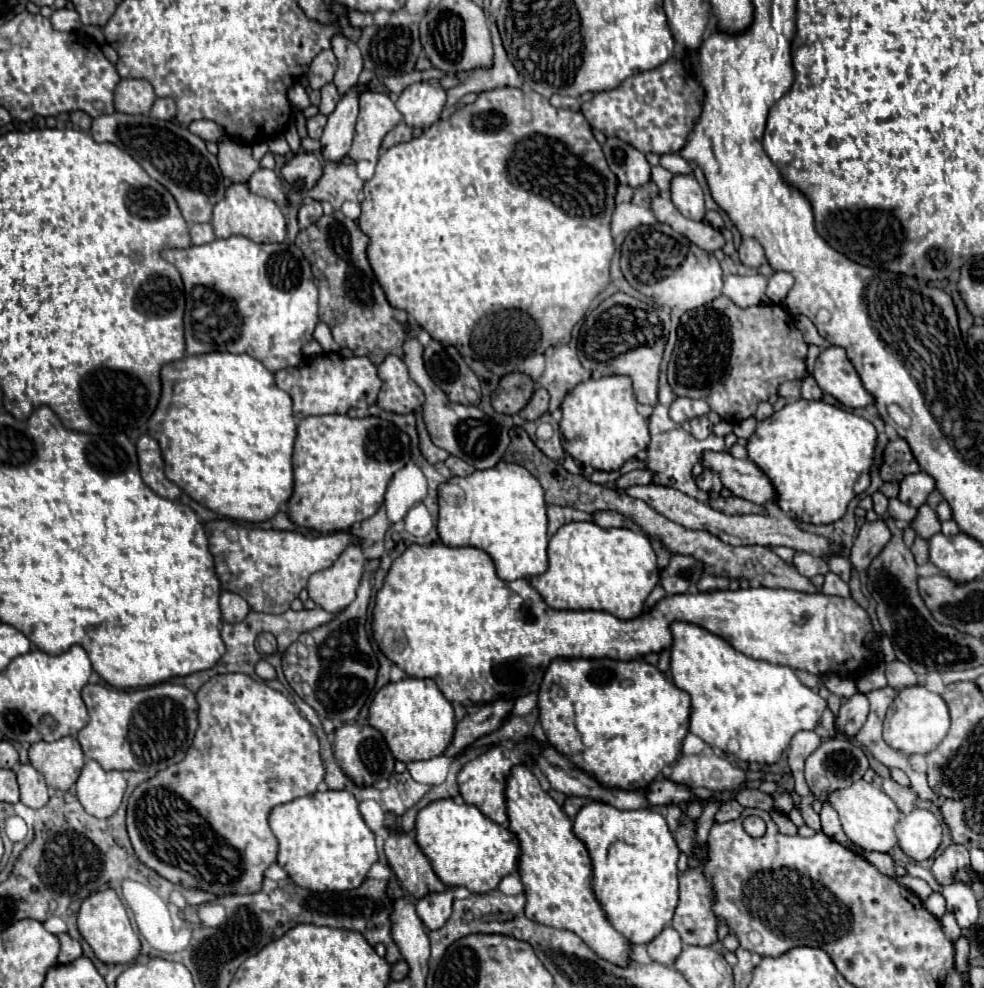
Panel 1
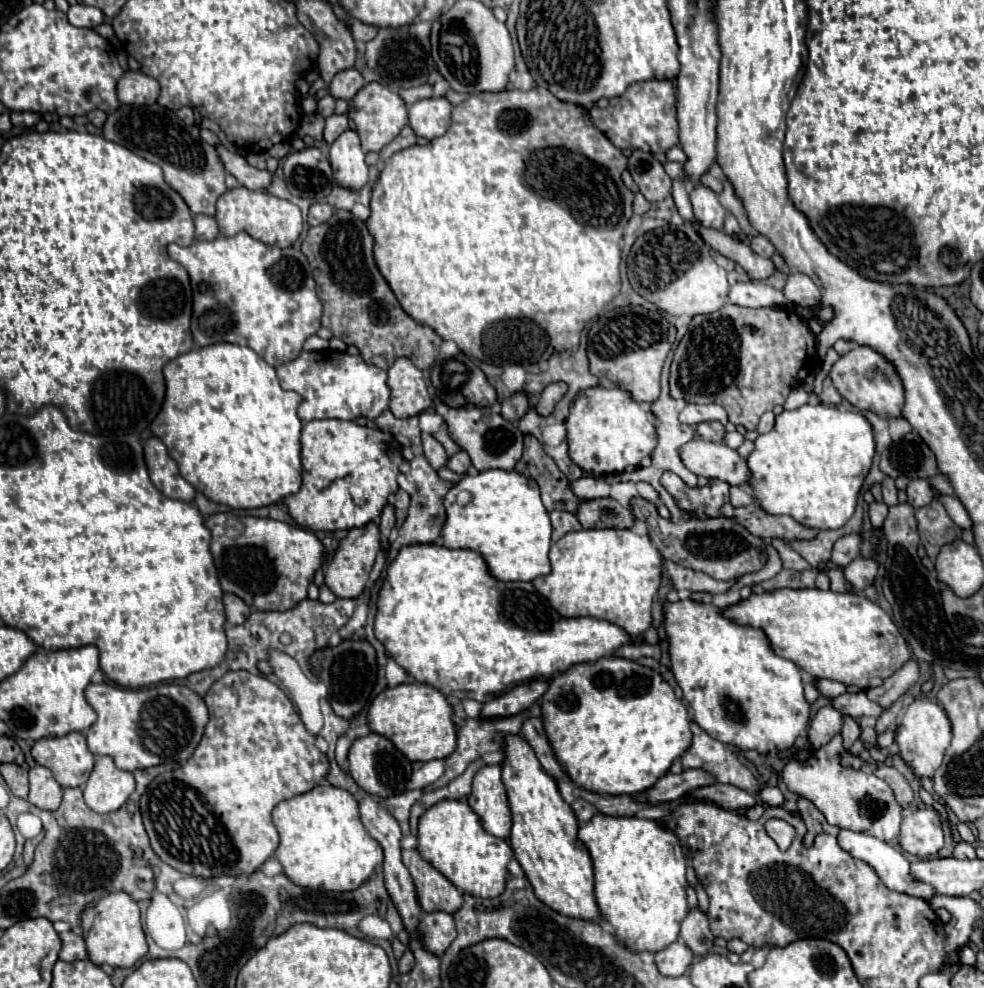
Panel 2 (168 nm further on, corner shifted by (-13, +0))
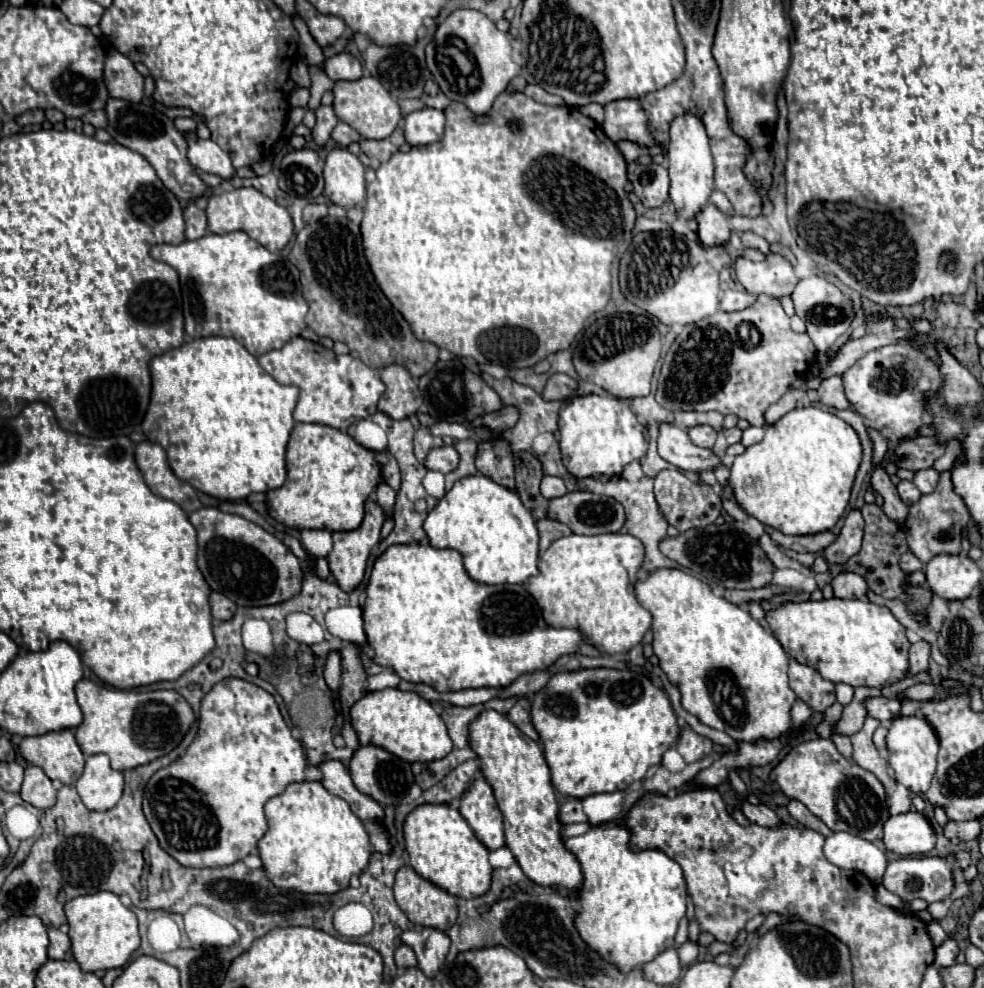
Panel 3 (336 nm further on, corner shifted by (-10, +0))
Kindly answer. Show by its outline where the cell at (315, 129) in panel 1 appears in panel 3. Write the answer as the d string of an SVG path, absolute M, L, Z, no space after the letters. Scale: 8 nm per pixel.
M337 122L337 126L333 128L333 132L331 132L331 138L339 144L339 146L349 146L351 142L359 142L361 140L361 136L349 126L349 124L345 124L345 122Z

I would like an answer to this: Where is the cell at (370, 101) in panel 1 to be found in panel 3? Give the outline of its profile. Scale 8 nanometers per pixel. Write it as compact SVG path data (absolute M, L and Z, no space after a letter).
M363 76L355 82L337 82L333 88L333 96L333 108L339 120L357 130L363 140L383 140L391 136L391 132L399 126L401 108L397 100L393 100L383 84L379 84L379 80L375 80L373 76Z

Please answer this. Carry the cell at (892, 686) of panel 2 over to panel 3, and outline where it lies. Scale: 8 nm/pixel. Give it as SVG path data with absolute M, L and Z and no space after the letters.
M917 642L911 644L909 648L909 668L907 668L907 676L917 676L919 672L925 672L929 664L929 644L927 642Z

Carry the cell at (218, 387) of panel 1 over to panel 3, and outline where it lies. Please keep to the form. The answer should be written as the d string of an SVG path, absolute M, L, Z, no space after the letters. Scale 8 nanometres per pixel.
M209 336L189 340L179 348L167 350L151 360L151 404L143 418L143 432L147 440L163 444L167 460L175 476L187 480L195 490L213 498L237 502L257 492L281 488L287 480L285 450L289 434L295 426L293 410L299 388L277 384L235 338Z

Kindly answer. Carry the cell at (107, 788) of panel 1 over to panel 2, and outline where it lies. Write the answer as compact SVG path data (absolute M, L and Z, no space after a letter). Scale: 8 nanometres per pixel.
M98 756L94 770L84 786L84 800L96 814L116 812L134 792L134 776L118 770L110 756Z

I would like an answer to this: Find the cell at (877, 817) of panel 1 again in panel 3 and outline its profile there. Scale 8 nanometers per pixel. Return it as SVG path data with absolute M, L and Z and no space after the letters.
M815 738L793 746L773 768L771 778L777 780L787 798L803 802L809 812L821 818L833 832L851 832L871 842L883 836L883 824L889 818L883 784L871 772L845 760L831 740Z

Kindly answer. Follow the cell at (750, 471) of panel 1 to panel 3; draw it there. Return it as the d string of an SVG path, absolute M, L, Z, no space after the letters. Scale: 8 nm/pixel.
M661 424L657 446L663 460L685 472L713 472L721 464L721 458L713 450L693 444L687 432L675 424Z

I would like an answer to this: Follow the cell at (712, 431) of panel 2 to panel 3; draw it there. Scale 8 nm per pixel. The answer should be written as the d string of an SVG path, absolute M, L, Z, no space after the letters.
M695 426L689 430L689 438L701 448L713 448L717 440L717 430L713 426Z

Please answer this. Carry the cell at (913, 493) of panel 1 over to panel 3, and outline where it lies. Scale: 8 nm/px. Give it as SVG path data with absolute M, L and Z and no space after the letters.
M901 480L901 482L899 482L899 486L897 486L897 490L899 490L901 500L903 500L907 506L915 504L915 502L921 498L919 488L917 488L913 482L909 482L909 480Z

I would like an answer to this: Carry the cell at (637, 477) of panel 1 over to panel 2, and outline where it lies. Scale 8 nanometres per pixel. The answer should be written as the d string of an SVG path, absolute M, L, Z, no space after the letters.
M584 476L584 478L578 478L578 480L570 482L570 490L572 490L578 498L582 498L582 500L610 496L610 486L608 486L604 480L590 478L590 476Z

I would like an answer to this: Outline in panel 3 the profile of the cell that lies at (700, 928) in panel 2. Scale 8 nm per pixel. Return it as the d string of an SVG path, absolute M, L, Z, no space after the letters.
M687 940L685 944L679 946L679 960L681 960L683 966L693 964L693 962L697 960L697 954L699 954L699 946L697 946L697 942Z

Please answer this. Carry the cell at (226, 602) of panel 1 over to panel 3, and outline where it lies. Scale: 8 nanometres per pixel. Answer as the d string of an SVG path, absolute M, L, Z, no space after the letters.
M211 592L209 602L211 602L213 618L219 620L219 622L231 620L231 618L235 616L235 612L237 612L237 606L235 606L227 596L223 596L223 594L219 594L219 592Z

